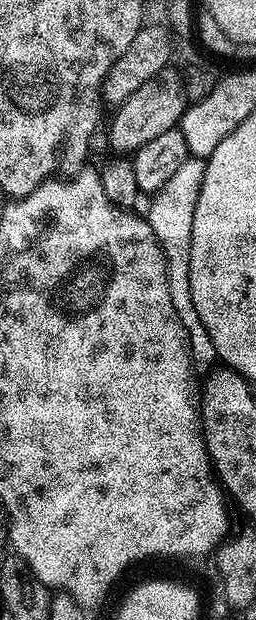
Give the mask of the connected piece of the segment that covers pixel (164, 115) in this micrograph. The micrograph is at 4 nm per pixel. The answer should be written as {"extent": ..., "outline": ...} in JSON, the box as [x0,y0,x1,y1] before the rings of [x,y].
{"extent":[109,69,187,156],"outline":[[[166,69],[155,73],[140,89],[135,89],[127,101],[116,104],[113,120],[109,123],[109,147],[118,151],[118,156],[132,156],[147,141],[159,137],[159,133],[174,130],[180,124],[181,115],[185,112],[187,98],[183,75],[180,70]]]}

